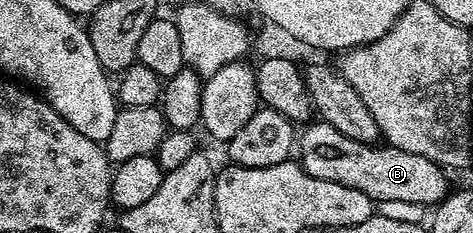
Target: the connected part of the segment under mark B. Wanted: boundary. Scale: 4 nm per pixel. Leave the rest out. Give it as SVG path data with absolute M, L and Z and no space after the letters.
M320 120L310 121L302 130L305 131L299 134L300 166L319 180L359 188L374 204L401 201L412 208L433 208L451 192L446 167L427 160L427 156L415 156L415 152L403 152L388 144L360 143Z

